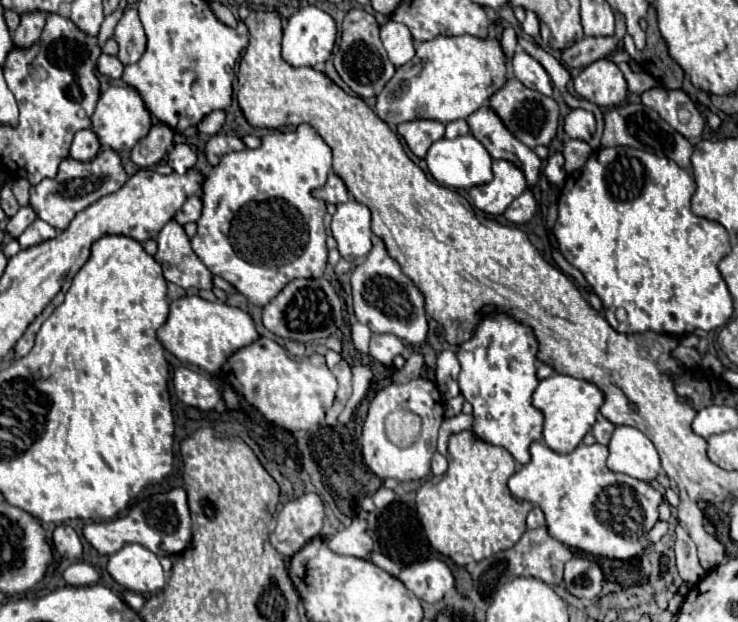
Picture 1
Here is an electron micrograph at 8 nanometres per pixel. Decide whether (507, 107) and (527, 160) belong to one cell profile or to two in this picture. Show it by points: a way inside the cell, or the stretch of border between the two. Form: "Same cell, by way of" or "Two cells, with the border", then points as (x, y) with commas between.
Two cells, with the border (488, 104), (496, 111), (496, 114), (500, 116), (508, 130), (520, 142), (526, 144), (528, 148), (534, 149)

